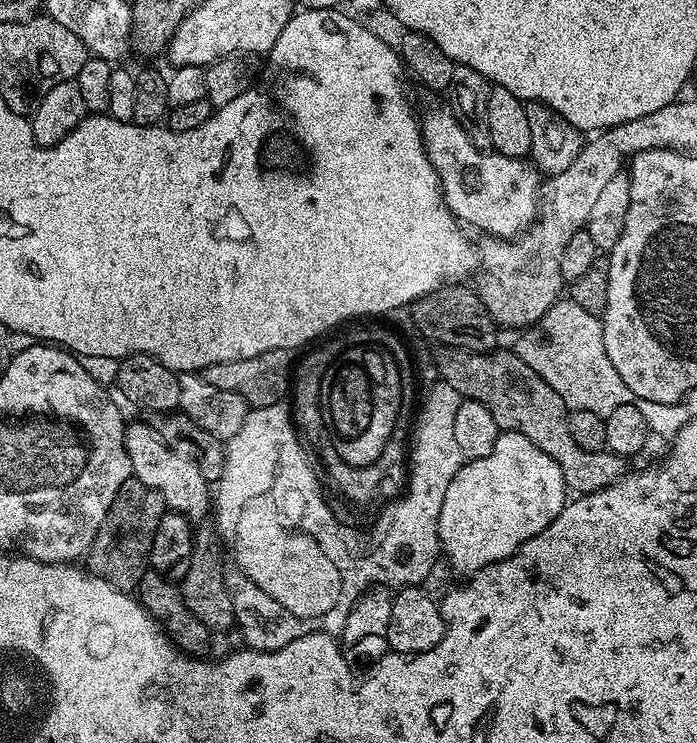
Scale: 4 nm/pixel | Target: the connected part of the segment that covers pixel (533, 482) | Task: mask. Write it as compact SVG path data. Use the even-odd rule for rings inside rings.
M501 432L498 442L494 442L494 450L490 450L490 454L486 454L486 458L478 458L477 460L461 463L458 474L454 474L454 482L450 482L450 486L446 490L446 498L442 502L442 514L439 515L438 520L438 534L440 535L440 547L443 555L446 557L446 560L448 556L449 566L454 571L461 572L461 577L473 576L486 566L497 564L506 558L515 556L527 540L542 534L542 530L546 530L546 526L550 526L550 522L554 522L554 518L558 518L558 514L563 510L565 503L566 485L558 462L554 462L554 458L550 458L550 454L538 450L538 446L534 446L534 442L530 442L530 438L526 438L517 432Z

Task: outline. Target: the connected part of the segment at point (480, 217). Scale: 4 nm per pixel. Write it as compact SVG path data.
M436 104L422 112L424 151L440 179L446 206L465 225L473 224L480 234L515 240L535 225L542 176L536 165L518 156L503 156L495 150L483 152L469 136L451 107Z

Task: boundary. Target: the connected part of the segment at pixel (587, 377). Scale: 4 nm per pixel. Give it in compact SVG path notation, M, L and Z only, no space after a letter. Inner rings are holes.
M561 298L540 319L538 330L525 331L521 336L524 337L514 345L516 355L522 358L522 362L526 362L526 366L530 366L530 370L534 370L534 374L538 374L546 382L550 382L554 390L558 390L562 402L569 410L590 410L605 417L618 410L618 406L633 403L630 386L622 382L618 370L614 370L614 362L610 362L610 354L606 354L604 325L599 315L582 310L582 306L578 306L570 298Z

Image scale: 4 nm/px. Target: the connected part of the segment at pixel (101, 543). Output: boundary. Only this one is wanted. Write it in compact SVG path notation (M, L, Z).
M135 478L122 482L122 486L88 550L87 567L93 574L110 582L118 590L129 594L135 593L149 567L150 542L154 538L154 530L158 530L158 522L163 518L165 511L164 500L153 488Z

